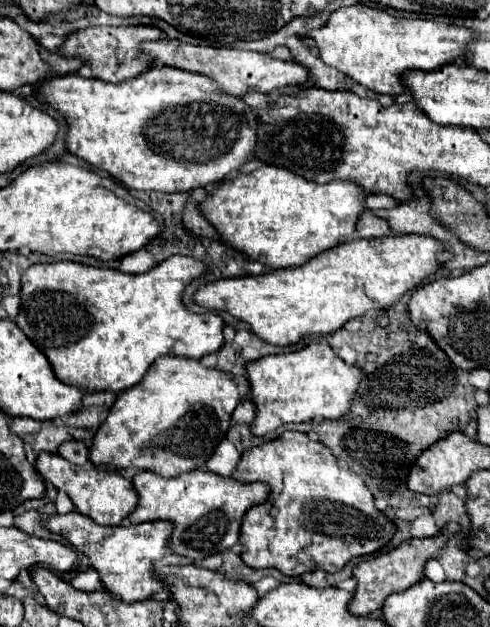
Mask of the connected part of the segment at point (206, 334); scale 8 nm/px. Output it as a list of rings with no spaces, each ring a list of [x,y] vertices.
[[[170,256],[138,276],[74,262],[34,264],[22,274],[22,304],[16,316],[16,324],[30,338],[30,342],[42,350],[60,382],[82,388],[86,392],[110,390],[118,394],[140,382],[150,364],[168,352],[174,356],[198,360],[204,354],[220,350],[224,342],[222,318],[216,314],[192,314],[180,302],[184,286],[188,286],[204,270],[206,262],[198,262],[196,258],[186,256]]]

